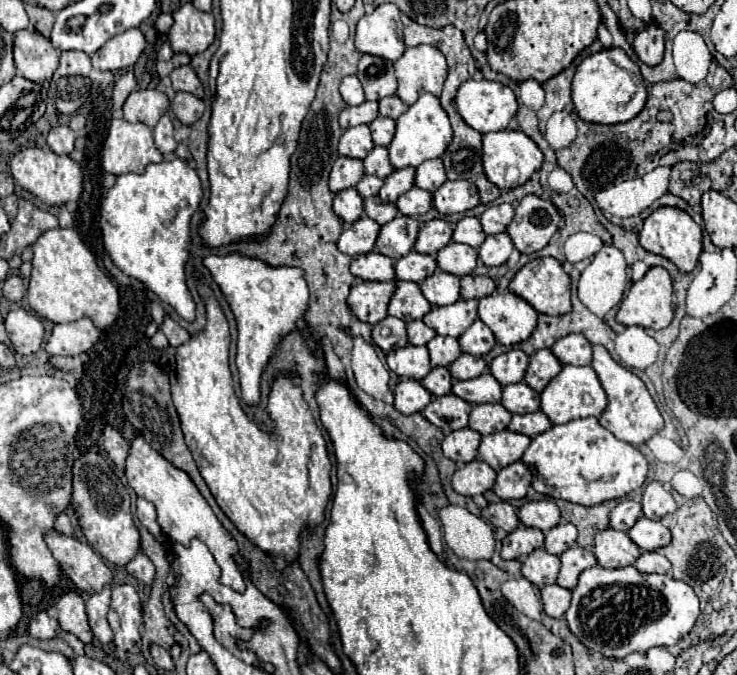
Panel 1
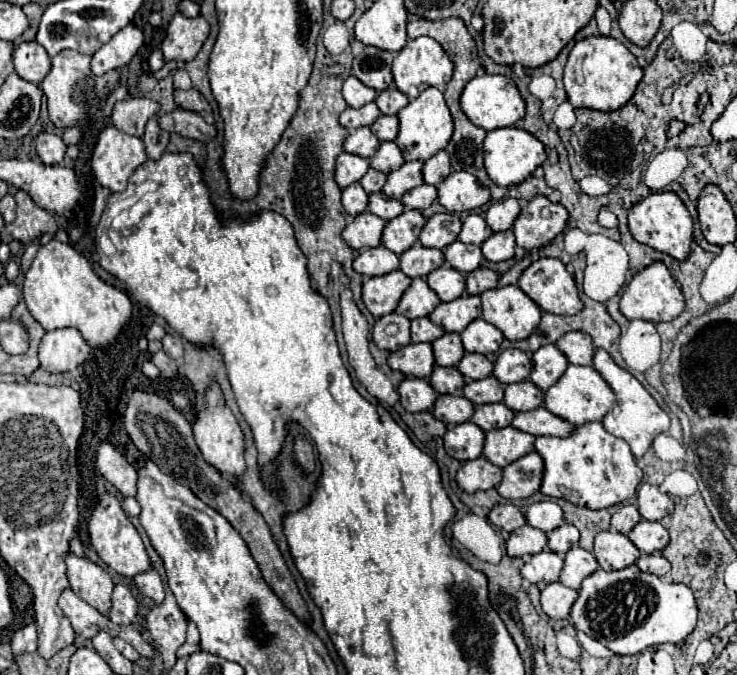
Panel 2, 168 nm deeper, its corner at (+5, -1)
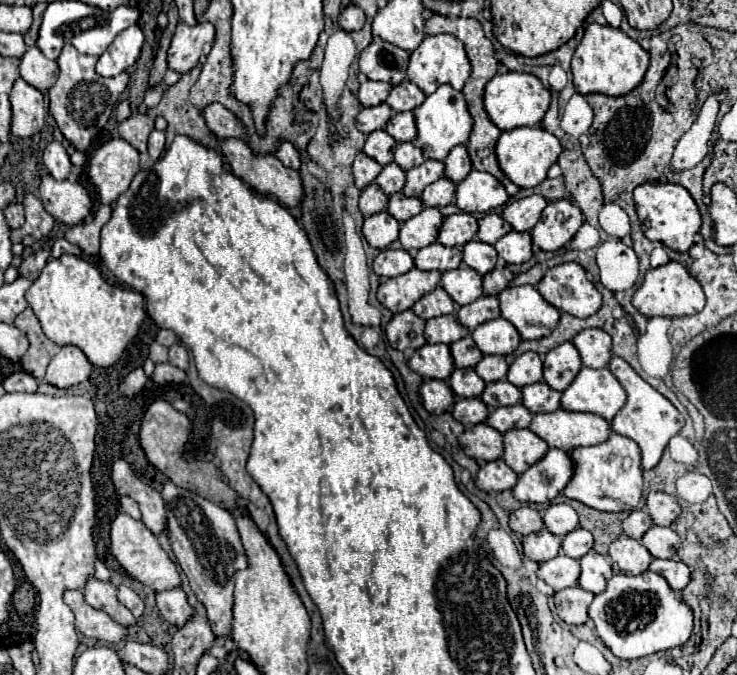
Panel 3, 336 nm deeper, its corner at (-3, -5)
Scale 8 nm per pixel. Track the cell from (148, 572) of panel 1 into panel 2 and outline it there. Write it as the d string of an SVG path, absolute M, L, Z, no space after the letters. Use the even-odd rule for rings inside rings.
M146 570L146 572L136 574L134 582L140 588L140 592L144 596L152 598L156 604L160 604L164 600L164 586L162 586L162 580L160 580L156 570Z

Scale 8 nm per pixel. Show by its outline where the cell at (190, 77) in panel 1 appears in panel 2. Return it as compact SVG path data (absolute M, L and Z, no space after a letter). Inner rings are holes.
M190 88L190 90L174 90L174 100L178 106L186 108L186 110L192 110L192 112L210 112L210 104L204 100L204 96L196 90L196 88Z

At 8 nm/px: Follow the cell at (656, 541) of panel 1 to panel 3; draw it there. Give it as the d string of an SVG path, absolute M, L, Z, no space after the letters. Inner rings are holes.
M652 526L644 538L642 544L648 548L648 552L654 558L674 558L678 548L682 546L682 538L672 530L672 528L662 528L662 526Z

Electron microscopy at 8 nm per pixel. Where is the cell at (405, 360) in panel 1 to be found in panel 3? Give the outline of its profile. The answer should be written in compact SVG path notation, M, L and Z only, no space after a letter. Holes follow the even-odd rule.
M426 344L410 358L410 368L424 378L448 380L454 370L454 360L448 344Z

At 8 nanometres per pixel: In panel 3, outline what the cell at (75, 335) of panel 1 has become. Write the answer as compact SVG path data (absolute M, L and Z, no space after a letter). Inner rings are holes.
M62 346L60 352L50 360L44 382L58 388L70 388L88 380L90 372L92 364L88 362L88 358L80 348Z

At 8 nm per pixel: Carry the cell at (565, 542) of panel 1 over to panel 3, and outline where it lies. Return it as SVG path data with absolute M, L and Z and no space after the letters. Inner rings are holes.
M576 528L572 530L570 534L564 536L562 540L562 550L566 556L570 558L582 558L590 548L594 546L594 540L592 540L592 534L584 528Z

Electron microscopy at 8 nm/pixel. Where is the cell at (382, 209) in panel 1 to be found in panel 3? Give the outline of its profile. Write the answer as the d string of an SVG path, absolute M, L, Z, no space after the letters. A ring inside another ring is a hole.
M396 192L390 196L388 200L388 212L398 220L398 222L406 222L408 218L420 214L424 210L424 204L420 198L408 198L402 192Z

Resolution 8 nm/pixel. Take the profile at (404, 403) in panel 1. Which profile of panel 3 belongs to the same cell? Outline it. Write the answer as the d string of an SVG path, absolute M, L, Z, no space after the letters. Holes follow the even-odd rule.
M426 380L420 386L420 396L430 414L442 414L456 402L452 388L444 380Z

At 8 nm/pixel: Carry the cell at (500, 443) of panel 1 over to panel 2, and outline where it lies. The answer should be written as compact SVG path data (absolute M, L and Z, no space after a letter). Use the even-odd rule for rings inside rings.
M512 426L490 430L484 440L482 456L490 460L494 466L504 468L514 460L518 460L520 456L532 452L532 442L534 442L532 434L526 434Z

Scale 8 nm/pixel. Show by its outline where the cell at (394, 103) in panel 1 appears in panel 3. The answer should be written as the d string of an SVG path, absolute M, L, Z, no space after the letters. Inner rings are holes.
M404 80L392 88L386 104L394 112L404 112L404 110L414 110L416 106L420 106L424 102L424 98L426 98L426 94L416 84L412 84L410 80Z

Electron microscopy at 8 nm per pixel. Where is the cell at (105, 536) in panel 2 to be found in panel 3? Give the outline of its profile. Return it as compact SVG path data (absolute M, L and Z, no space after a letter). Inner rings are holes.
M120 512L116 516L116 520L112 522L110 528L110 552L116 556L116 560L120 562L120 566L138 582L154 588L156 592L162 590L172 590L176 586L180 586L180 574L176 564L168 558L168 554L162 550L158 538L140 522L140 520L132 520L128 514Z

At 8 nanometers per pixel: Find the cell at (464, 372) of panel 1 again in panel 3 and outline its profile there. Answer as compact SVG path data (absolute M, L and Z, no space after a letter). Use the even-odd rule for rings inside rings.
M484 356L474 370L484 378L484 382L498 382L508 374L508 360L504 356Z

